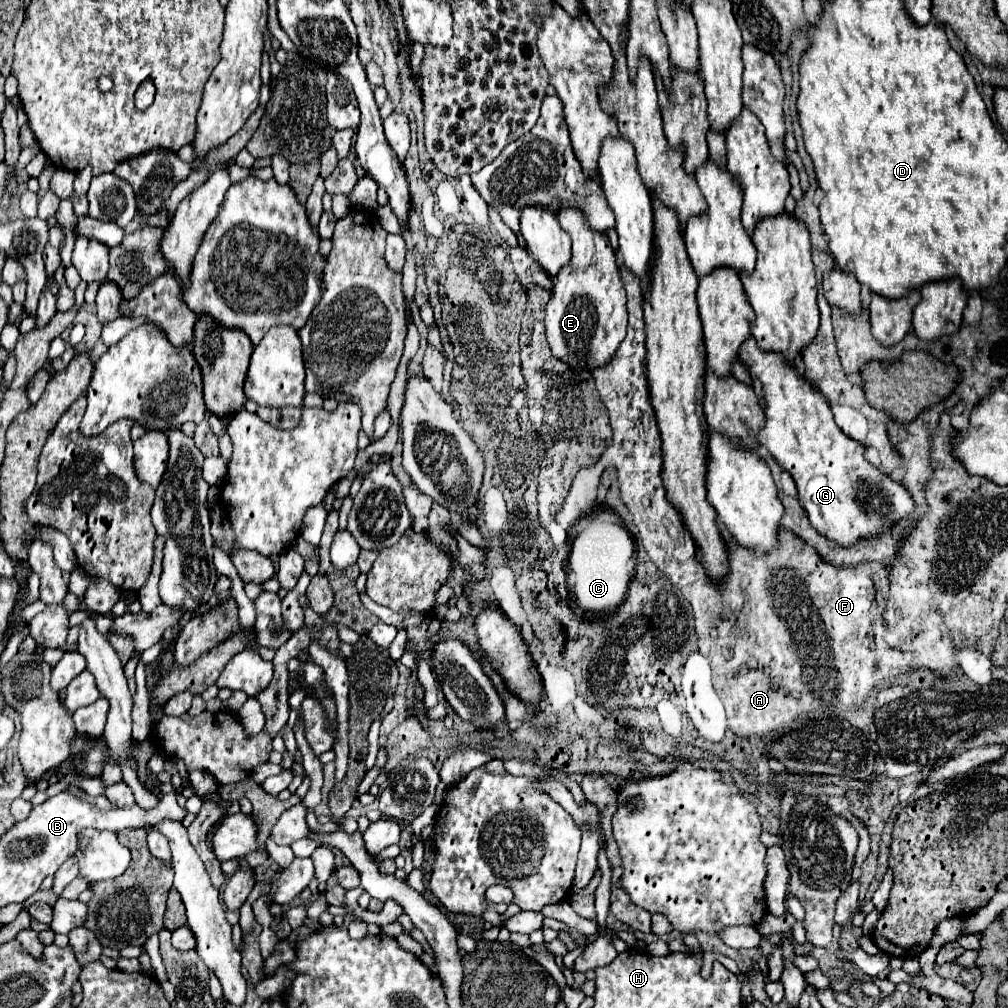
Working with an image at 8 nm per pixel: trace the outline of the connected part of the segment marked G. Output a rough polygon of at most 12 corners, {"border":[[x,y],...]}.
{"border":[[754,337],[758,439],[840,547],[914,515],[906,487],[866,461],[828,401]]}

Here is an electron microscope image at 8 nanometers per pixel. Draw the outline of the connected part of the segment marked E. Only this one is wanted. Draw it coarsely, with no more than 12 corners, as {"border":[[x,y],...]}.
{"border":[[560,209],[572,259],[546,305],[546,339],[568,367],[610,363],[626,293],[606,235]]}

